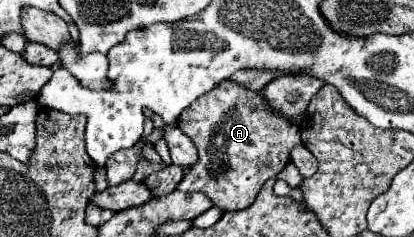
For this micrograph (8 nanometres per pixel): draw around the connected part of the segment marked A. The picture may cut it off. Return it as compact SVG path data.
M230 78L196 98L196 102L180 114L176 124L192 138L200 156L200 160L186 170L178 190L202 192L224 212L248 208L264 182L284 170L290 162L292 148L300 144L300 128L296 124L286 122L284 114L272 110L272 106L264 102L264 94L248 90Z

